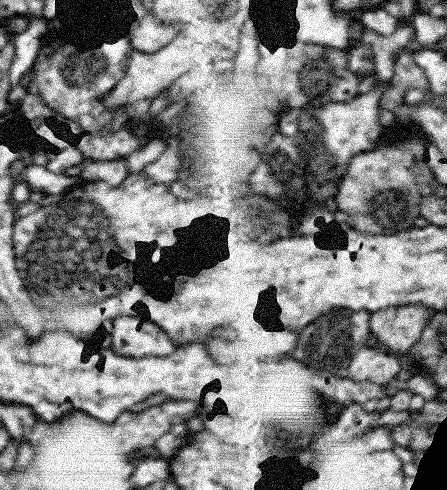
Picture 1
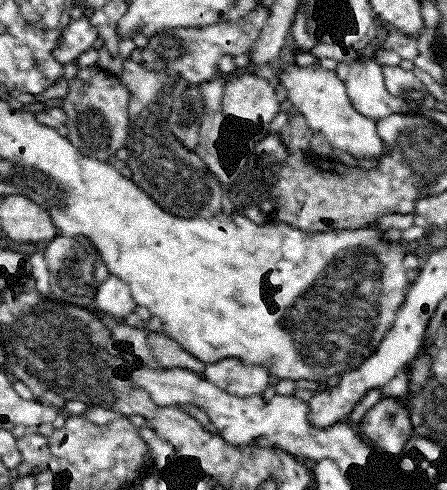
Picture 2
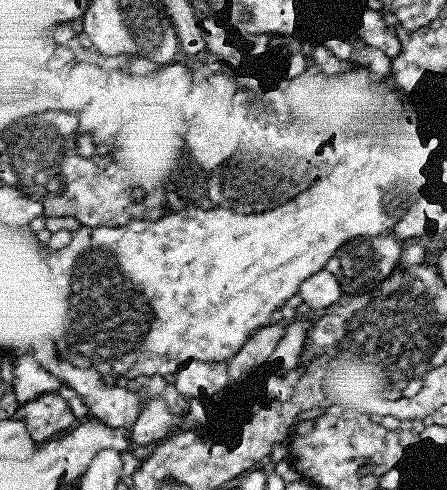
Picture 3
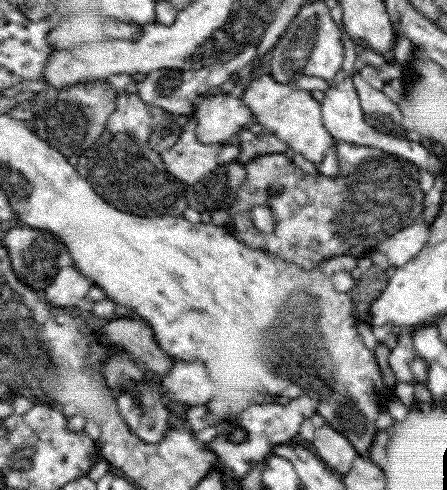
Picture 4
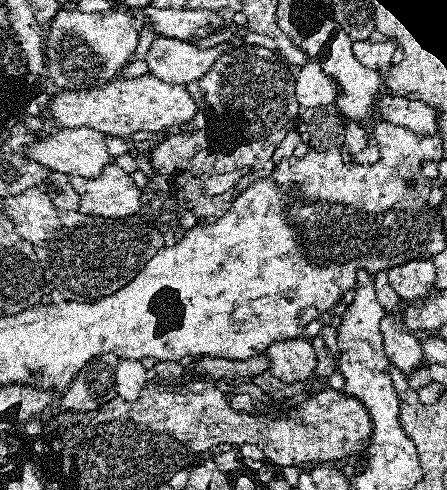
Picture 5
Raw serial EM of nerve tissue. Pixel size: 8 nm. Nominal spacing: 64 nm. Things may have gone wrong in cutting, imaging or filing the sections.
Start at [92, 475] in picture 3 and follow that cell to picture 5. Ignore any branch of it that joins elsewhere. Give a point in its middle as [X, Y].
[404, 351]

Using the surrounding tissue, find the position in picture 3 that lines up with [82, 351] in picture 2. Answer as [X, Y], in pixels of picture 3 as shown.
[350, 346]

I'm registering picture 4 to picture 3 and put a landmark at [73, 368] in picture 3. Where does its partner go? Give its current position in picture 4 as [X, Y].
[317, 397]

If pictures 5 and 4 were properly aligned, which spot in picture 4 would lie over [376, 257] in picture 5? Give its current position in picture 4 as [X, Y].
[322, 405]

